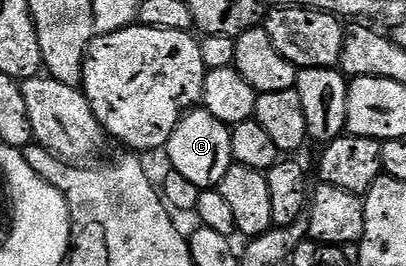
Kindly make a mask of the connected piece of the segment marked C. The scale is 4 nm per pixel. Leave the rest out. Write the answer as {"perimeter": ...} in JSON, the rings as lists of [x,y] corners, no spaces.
{"perimeter":[[[196,107],[177,123],[173,135],[167,140],[166,153],[174,173],[189,179],[189,183],[194,183],[200,191],[218,189],[221,179],[225,179],[233,163],[231,129],[225,123],[221,123],[217,115],[209,115],[207,109]]]}

